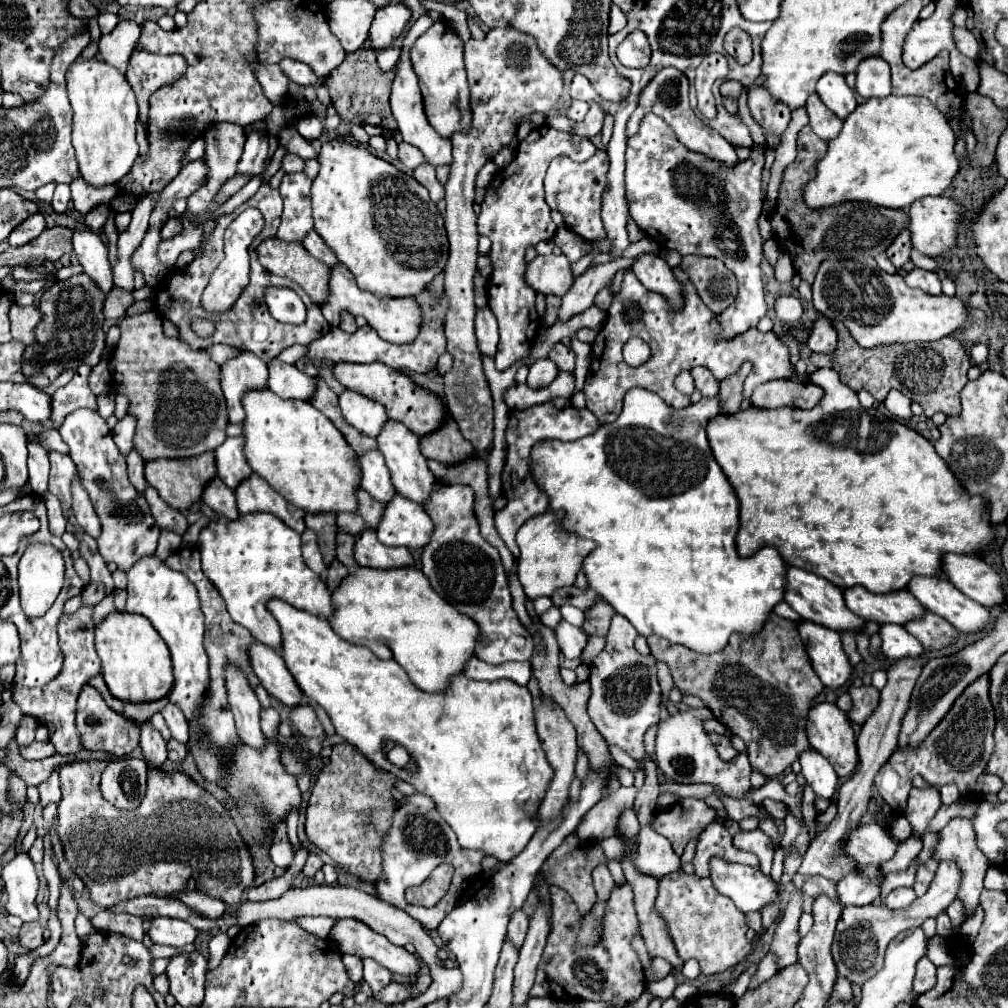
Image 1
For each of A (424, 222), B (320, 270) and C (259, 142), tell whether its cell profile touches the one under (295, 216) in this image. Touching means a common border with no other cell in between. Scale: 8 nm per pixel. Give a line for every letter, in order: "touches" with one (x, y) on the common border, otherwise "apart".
A: touches (311, 205)
B: touches (286, 242)
C: apart

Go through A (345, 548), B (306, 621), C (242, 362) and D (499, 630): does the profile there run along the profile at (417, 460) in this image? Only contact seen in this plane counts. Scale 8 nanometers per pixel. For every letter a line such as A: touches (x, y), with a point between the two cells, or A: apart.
A: apart
B: apart
C: apart
D: touches (430, 494)

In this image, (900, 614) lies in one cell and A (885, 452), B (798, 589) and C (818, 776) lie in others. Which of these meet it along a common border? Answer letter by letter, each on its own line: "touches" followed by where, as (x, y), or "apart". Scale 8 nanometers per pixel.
A: touches (874, 592)
B: touches (852, 610)
C: apart

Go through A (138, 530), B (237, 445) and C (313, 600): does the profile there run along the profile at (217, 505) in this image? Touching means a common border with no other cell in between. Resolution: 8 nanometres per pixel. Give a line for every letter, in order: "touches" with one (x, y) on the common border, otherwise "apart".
A: apart
B: touches (225, 483)
C: touches (235, 519)

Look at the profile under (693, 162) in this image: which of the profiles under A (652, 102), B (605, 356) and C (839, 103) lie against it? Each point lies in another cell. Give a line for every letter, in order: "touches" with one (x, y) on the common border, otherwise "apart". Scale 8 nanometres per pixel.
A: touches (679, 140)
B: touches (728, 339)
C: apart

